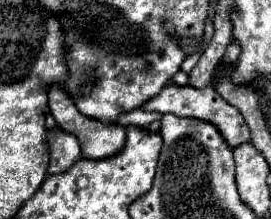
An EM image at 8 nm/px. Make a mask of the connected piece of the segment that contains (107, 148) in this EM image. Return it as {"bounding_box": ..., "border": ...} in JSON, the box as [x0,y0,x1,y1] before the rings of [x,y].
{"bounding_box":[49,86,125,160],"border":[[[51,86],[49,110],[61,130],[77,136],[85,158],[103,160],[103,158],[115,156],[123,150],[125,128],[107,126],[103,122],[95,122],[95,120],[83,116],[63,88]]]}

